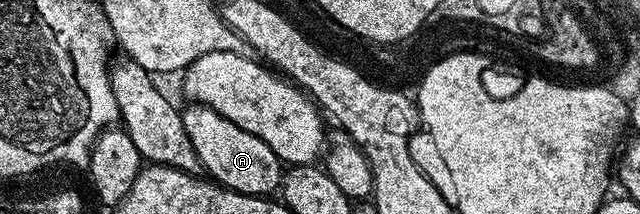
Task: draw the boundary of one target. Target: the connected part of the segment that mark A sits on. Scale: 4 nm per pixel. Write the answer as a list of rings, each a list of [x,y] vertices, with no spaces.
[[[189,104],[186,107],[181,110],[183,128],[187,128],[191,148],[195,156],[199,156],[202,171],[212,181],[240,194],[258,196],[272,195],[272,190],[274,193],[280,187],[283,163],[271,148],[267,148],[267,144],[263,144],[263,140],[259,140],[259,136],[243,132],[239,124],[231,124],[227,116],[221,116],[209,106]]]

